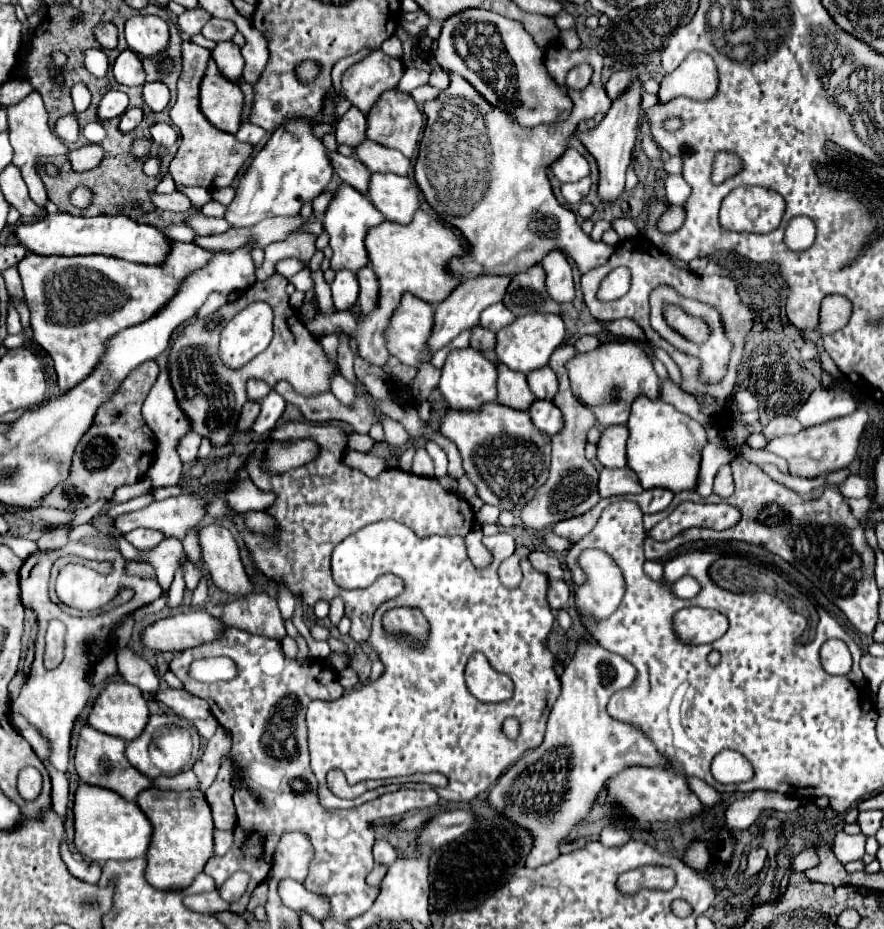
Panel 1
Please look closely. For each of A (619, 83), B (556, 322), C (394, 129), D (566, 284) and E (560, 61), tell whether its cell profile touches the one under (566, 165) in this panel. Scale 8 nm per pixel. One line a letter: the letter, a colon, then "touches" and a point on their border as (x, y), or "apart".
A: apart
B: apart
C: apart
D: apart
E: touches (557, 157)

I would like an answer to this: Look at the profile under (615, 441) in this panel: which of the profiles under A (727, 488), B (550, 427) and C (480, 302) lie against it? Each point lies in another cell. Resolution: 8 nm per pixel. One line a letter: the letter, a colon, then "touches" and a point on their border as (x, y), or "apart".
A: apart
B: apart
C: apart

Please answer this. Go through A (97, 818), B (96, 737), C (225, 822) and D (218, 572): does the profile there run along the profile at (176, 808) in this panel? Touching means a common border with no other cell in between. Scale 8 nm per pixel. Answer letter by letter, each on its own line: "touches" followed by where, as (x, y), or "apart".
A: touches (149, 822)
B: touches (141, 791)
C: touches (209, 808)
D: apart

